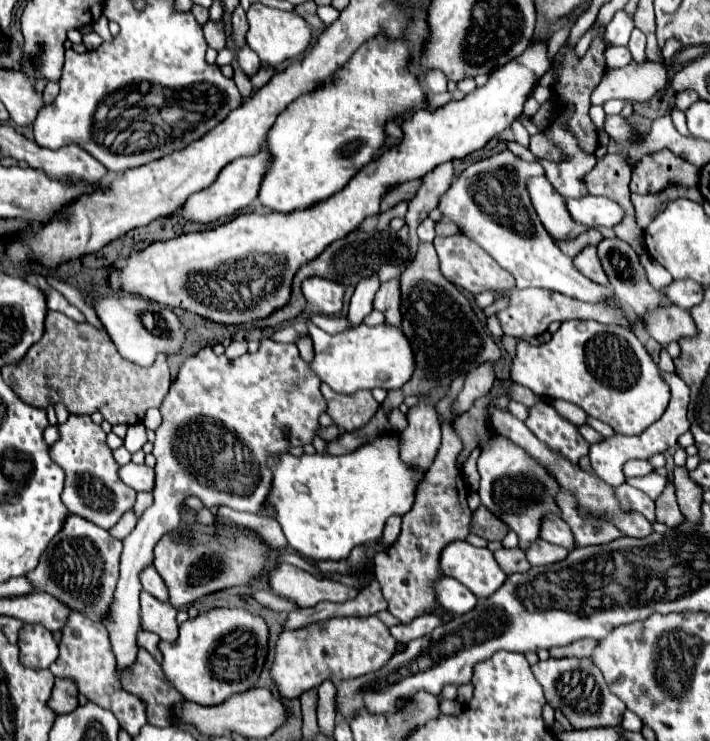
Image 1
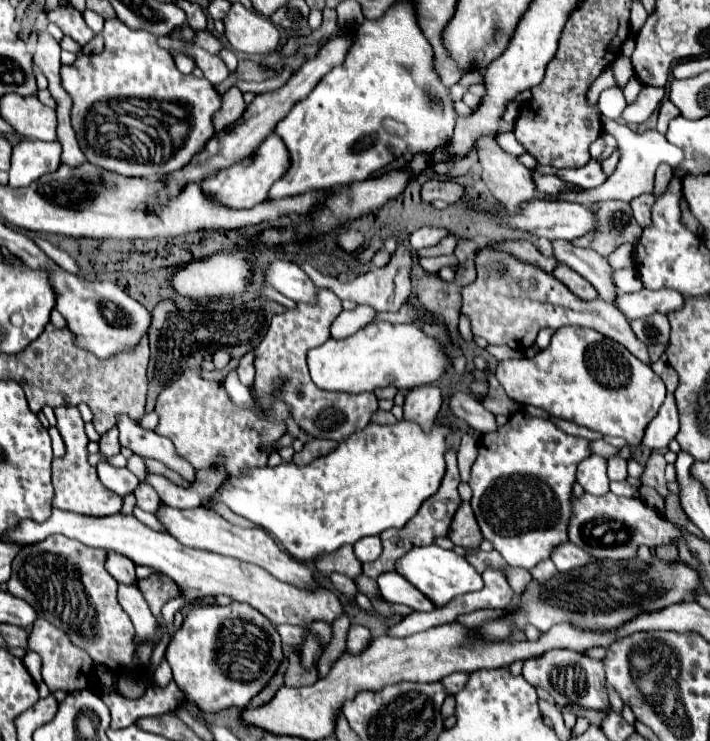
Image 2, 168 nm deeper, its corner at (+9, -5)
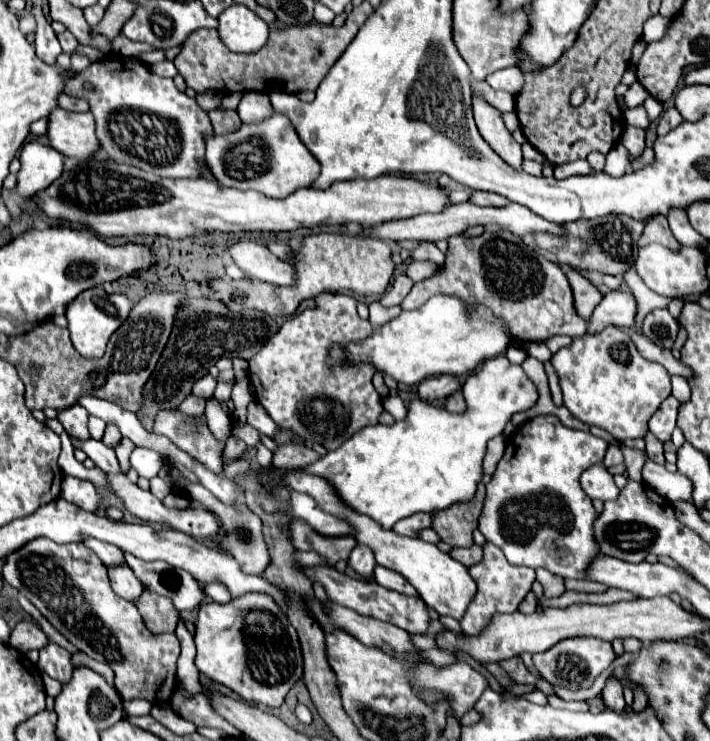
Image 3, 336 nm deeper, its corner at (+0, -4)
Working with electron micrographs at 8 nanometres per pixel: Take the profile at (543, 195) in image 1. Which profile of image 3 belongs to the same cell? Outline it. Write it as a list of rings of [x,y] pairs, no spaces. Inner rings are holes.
[[[472,96],[472,106],[474,106],[474,120],[482,138],[492,146],[492,150],[496,150],[496,154],[500,154],[500,158],[504,158],[504,162],[520,170],[522,150],[514,142],[508,128],[504,126],[502,112],[484,102],[480,96]]]

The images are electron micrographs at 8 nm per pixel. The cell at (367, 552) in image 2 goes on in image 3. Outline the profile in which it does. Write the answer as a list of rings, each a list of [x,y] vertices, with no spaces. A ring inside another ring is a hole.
[[[356,546],[352,552],[350,552],[350,558],[348,558],[348,566],[360,574],[362,578],[370,578],[372,576],[372,570],[376,566],[374,558],[372,558],[372,550],[368,550],[368,546]]]

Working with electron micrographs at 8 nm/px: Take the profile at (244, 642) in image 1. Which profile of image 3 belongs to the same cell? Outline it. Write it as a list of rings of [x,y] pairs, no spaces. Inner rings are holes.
[[[244,594],[228,604],[204,602],[198,610],[194,642],[200,674],[228,686],[246,702],[280,708],[288,690],[302,678],[298,634],[268,594]]]

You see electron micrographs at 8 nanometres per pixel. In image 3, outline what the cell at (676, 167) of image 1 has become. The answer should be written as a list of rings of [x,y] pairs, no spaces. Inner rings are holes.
[[[654,218],[644,228],[644,234],[640,238],[640,246],[648,246],[652,242],[658,242],[658,244],[674,250],[674,252],[678,252],[678,248],[680,248],[678,240],[672,236],[672,232],[668,228],[668,220],[666,218]]]

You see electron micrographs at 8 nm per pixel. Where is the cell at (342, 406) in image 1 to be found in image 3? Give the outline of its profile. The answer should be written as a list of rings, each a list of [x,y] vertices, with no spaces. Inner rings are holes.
[[[318,296],[318,308],[304,310],[302,314],[288,316],[284,326],[272,336],[266,346],[250,360],[248,378],[254,386],[256,402],[262,402],[262,408],[270,414],[270,418],[286,430],[296,432],[306,442],[322,444],[326,450],[336,450],[344,444],[356,430],[366,428],[368,424],[378,424],[378,416],[382,414],[382,396],[372,386],[372,376],[376,368],[372,364],[344,364],[344,366],[328,366],[328,354],[332,346],[346,346],[350,342],[360,342],[374,334],[374,328],[368,320],[362,320],[356,312],[356,298],[352,296]]]

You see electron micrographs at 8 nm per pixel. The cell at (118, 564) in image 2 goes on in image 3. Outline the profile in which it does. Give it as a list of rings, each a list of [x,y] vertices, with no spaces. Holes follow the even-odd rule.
[[[82,536],[82,544],[88,546],[106,566],[112,566],[112,562],[124,562],[124,554],[118,546],[112,546],[108,542],[102,542],[90,536]]]

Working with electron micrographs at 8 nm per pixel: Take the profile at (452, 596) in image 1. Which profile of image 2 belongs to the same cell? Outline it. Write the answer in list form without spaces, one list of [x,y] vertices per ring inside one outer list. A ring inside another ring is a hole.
[[[383,573],[379,579],[379,591],[385,601],[389,603],[403,603],[415,611],[433,611],[433,601],[415,589],[403,575],[399,573]]]

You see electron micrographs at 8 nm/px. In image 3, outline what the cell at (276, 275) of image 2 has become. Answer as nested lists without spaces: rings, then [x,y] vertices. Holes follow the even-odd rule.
[[[240,240],[228,248],[236,266],[250,278],[258,278],[270,284],[292,284],[294,282],[294,268],[276,258],[266,246],[250,240]]]

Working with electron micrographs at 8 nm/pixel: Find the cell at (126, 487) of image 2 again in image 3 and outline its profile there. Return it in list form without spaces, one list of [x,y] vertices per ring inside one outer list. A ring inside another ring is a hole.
[[[70,436],[72,440],[72,446],[76,450],[82,450],[86,452],[86,456],[100,468],[100,470],[116,470],[120,472],[120,466],[118,466],[118,460],[114,456],[114,450],[104,446],[100,440],[94,440],[94,438],[88,438],[88,440],[80,440],[80,438],[74,438]]]

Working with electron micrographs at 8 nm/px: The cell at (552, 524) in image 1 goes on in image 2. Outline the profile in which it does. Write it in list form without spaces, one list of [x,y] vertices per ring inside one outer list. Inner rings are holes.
[[[569,541],[557,545],[557,547],[551,551],[551,559],[553,559],[557,571],[569,571],[569,569],[583,567],[583,565],[587,565],[587,563],[593,561],[591,555],[587,555],[583,549],[575,547],[575,545],[569,543]]]

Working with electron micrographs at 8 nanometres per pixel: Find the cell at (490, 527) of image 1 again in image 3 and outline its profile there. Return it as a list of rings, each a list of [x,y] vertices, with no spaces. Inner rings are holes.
[[[480,484],[476,498],[470,502],[470,506],[452,506],[452,510],[436,512],[432,516],[432,530],[438,534],[438,538],[450,546],[462,546],[468,548],[474,544],[472,532],[478,528],[478,518],[484,506],[484,484]]]

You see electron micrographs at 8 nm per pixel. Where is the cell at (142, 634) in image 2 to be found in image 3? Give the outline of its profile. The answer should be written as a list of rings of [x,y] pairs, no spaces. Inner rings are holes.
[[[116,564],[108,568],[108,576],[112,582],[112,590],[122,596],[124,600],[136,600],[142,594],[142,582],[134,576],[134,572],[130,570],[128,564]]]

